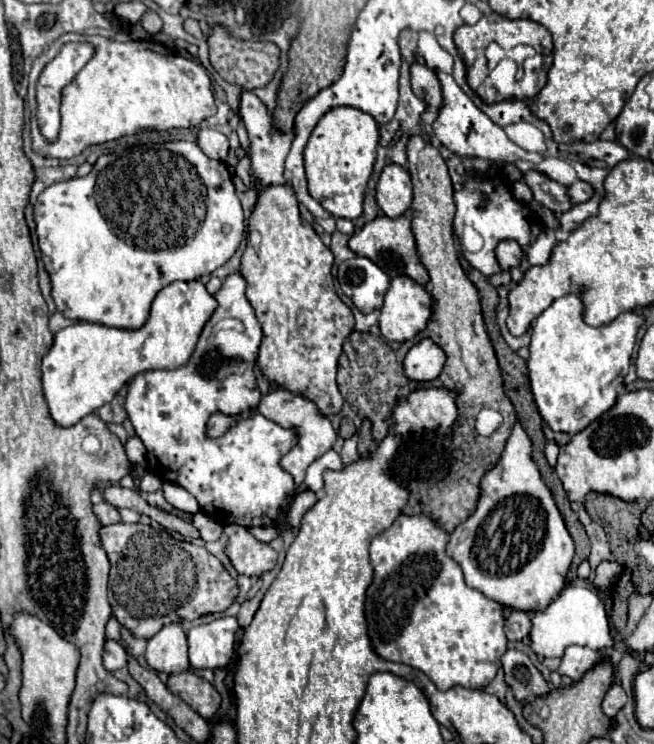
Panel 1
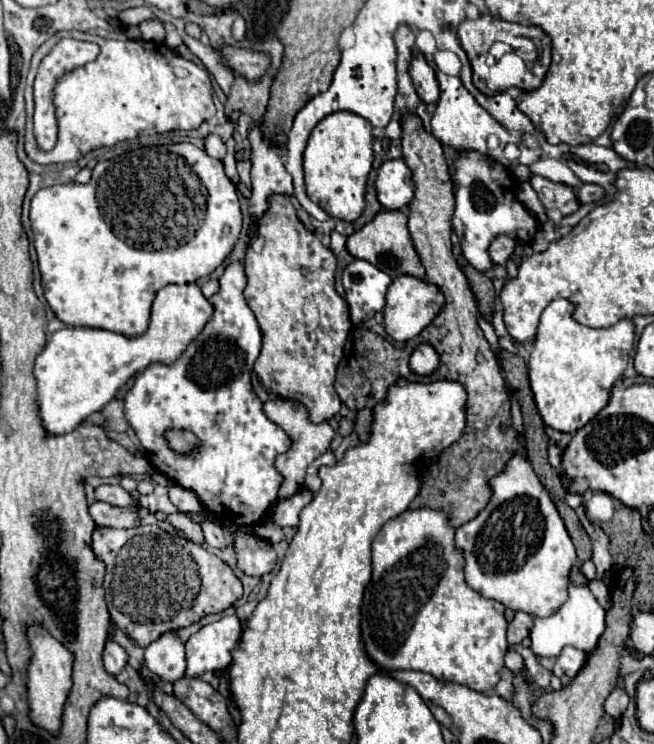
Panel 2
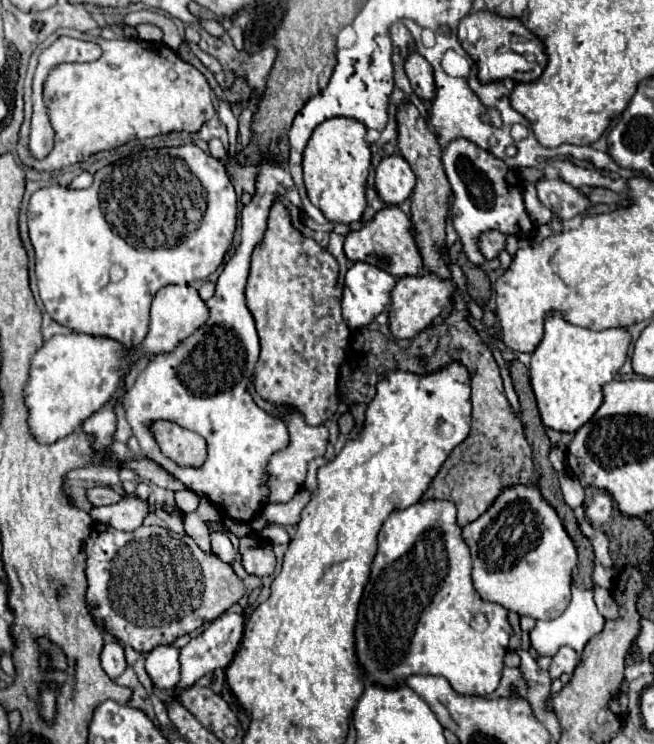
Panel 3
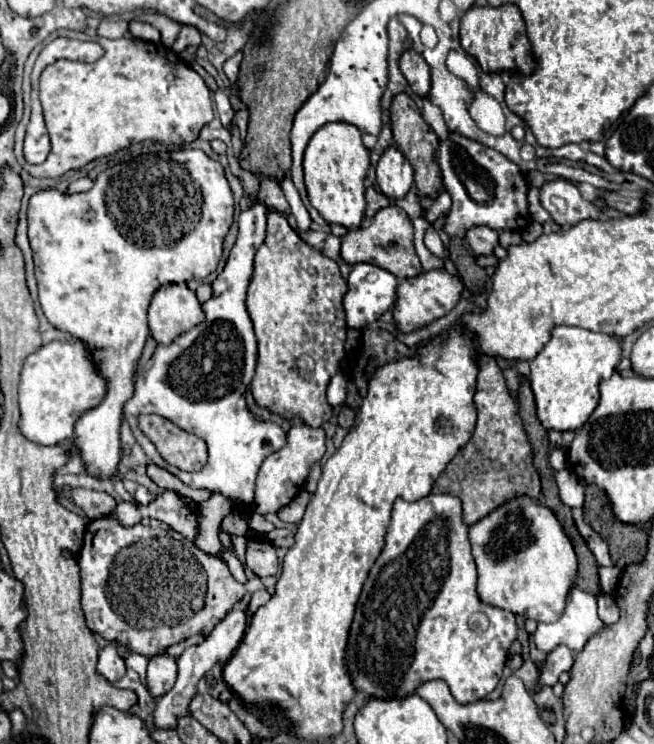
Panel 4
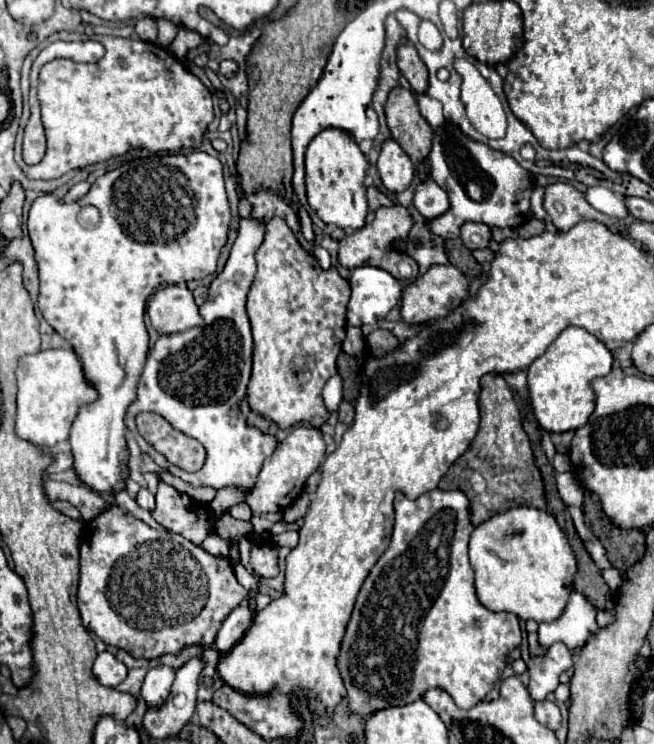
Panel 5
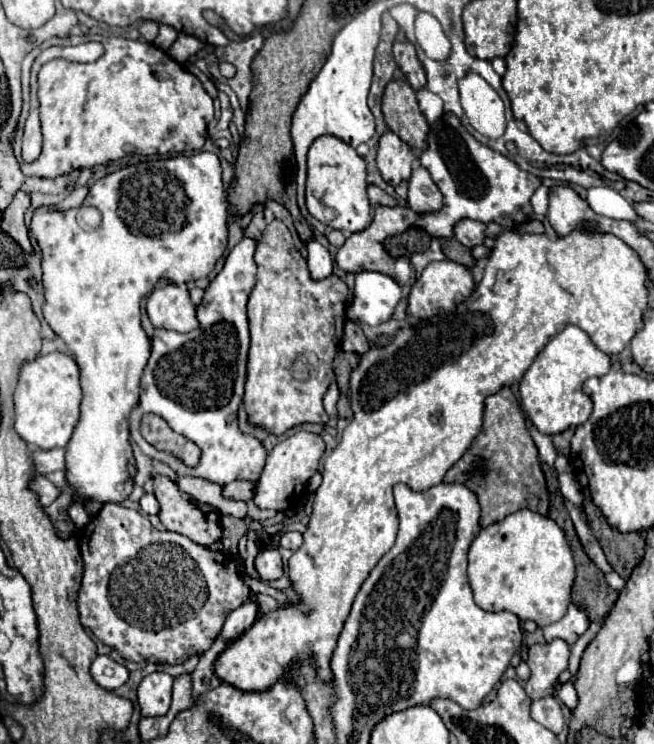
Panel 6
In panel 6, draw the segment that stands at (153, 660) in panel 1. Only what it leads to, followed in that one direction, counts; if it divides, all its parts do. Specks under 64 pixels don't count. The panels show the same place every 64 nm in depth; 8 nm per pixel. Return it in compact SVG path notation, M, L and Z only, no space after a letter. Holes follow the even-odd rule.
M152 672L138 686L142 716L160 716L168 712L174 678L168 672Z

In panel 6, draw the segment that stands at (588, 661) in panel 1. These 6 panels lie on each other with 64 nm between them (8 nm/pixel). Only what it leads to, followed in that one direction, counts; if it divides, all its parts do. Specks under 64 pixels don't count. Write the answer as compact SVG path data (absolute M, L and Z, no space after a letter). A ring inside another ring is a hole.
M552 640L548 644L532 646L528 650L526 664L530 666L530 678L526 682L526 694L532 700L540 700L554 692L558 674L568 668L570 646L564 640Z

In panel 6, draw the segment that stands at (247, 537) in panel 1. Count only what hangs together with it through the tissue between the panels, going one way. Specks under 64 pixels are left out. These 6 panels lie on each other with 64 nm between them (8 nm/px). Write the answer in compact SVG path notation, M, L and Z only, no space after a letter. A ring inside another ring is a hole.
M274 548L258 552L258 556L254 558L254 566L264 582L270 582L282 576L282 560L280 560L278 550Z

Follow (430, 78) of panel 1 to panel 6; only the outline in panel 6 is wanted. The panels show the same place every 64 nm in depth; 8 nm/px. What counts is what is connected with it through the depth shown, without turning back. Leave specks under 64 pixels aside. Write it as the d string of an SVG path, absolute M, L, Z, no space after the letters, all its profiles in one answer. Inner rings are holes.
M394 42L394 48L392 48L392 54L394 54L394 60L398 64L398 68L404 72L404 76L408 78L410 86L414 90L420 90L426 86L426 72L416 56L416 50L410 42Z

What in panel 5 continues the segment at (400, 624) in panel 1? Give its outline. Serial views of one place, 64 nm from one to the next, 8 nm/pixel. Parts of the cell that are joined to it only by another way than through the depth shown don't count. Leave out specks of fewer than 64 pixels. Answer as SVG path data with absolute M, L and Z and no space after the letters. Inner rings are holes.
M432 490L416 500L408 500L400 492L396 494L396 522L390 546L360 588L338 656L350 710L362 718L380 708L414 702L432 686L444 688L460 708L472 708L496 686L510 660L510 652L521 644L518 616L492 612L474 594L474 572L468 560L468 540L472 534L468 506L468 498L460 490Z

